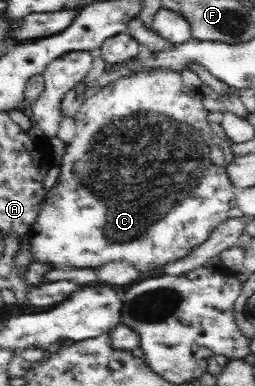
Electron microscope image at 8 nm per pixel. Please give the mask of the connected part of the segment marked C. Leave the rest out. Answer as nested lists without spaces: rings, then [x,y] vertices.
[[[155,68],[137,73],[124,73],[116,77],[114,82],[98,90],[94,96],[89,96],[84,100],[74,117],[77,134],[72,144],[66,147],[60,164],[62,171],[58,181],[47,190],[45,202],[41,205],[39,216],[32,226],[30,240],[32,259],[52,263],[55,269],[92,268],[96,270],[108,262],[126,262],[130,266],[134,266],[134,269],[140,274],[156,273],[163,270],[168,263],[188,256],[193,248],[208,240],[219,224],[228,221],[228,211],[237,207],[237,201],[232,191],[234,188],[226,175],[228,164],[224,164],[224,166],[214,164],[211,160],[210,149],[212,146],[221,146],[225,162],[232,161],[234,155],[232,150],[226,147],[225,142],[212,133],[207,124],[208,111],[200,103],[202,95],[203,90],[184,86],[180,71]]]

